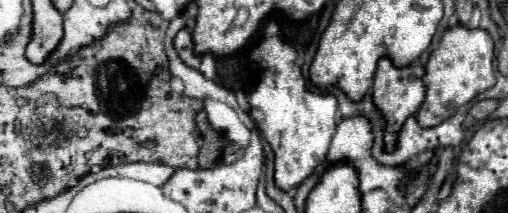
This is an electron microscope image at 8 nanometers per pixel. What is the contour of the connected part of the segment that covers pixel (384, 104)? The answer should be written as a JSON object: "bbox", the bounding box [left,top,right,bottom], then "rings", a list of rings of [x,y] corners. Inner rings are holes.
{"bbox":[372,56,426,152],"rings":[[[382,56],[380,62],[378,62],[378,70],[376,70],[374,84],[372,84],[372,96],[374,96],[374,104],[382,110],[382,114],[386,116],[386,122],[388,122],[386,136],[384,136],[388,152],[394,148],[396,132],[400,130],[400,126],[404,124],[404,120],[408,116],[412,116],[412,114],[416,114],[416,110],[424,102],[426,86],[422,82],[422,78],[424,78],[424,66],[420,66],[420,64],[418,66],[410,64],[410,66],[404,66],[404,68],[396,68],[392,64],[392,60],[386,58],[386,56]]]}

